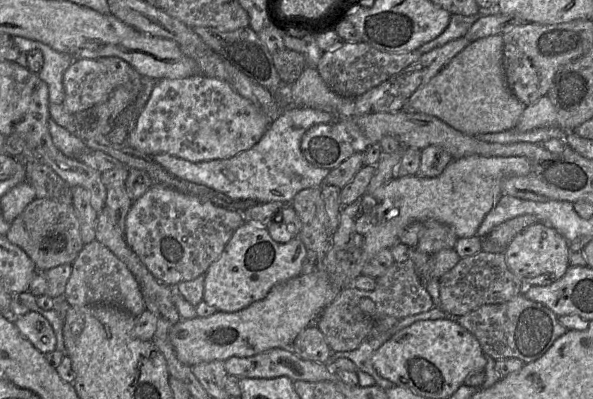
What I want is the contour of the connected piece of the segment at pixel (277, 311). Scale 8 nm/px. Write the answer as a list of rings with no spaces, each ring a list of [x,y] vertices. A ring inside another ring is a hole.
[[[469,155],[453,159],[437,177],[412,175],[396,177],[372,193],[365,193],[350,205],[343,206],[338,228],[331,236],[331,246],[322,261],[316,260],[310,272],[272,287],[266,297],[248,307],[233,313],[217,311],[208,317],[195,317],[177,322],[169,332],[171,344],[177,358],[185,365],[194,365],[215,360],[225,361],[230,357],[250,357],[273,348],[291,350],[292,343],[304,328],[315,324],[323,309],[354,279],[362,275],[365,264],[379,251],[391,248],[400,240],[402,230],[412,222],[434,219],[452,226],[458,237],[471,237],[477,231],[485,216],[501,197],[501,182],[510,176],[527,175],[532,168],[531,161],[523,156],[486,157]]]

